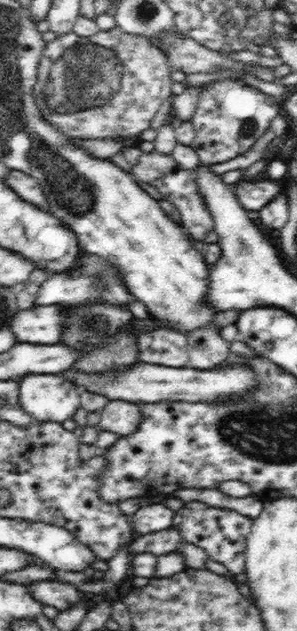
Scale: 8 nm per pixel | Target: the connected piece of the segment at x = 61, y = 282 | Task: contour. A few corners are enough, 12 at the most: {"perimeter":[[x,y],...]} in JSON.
{"perimeter":[[80,249],[80,268],[41,283],[35,305],[134,301],[117,269]]}

